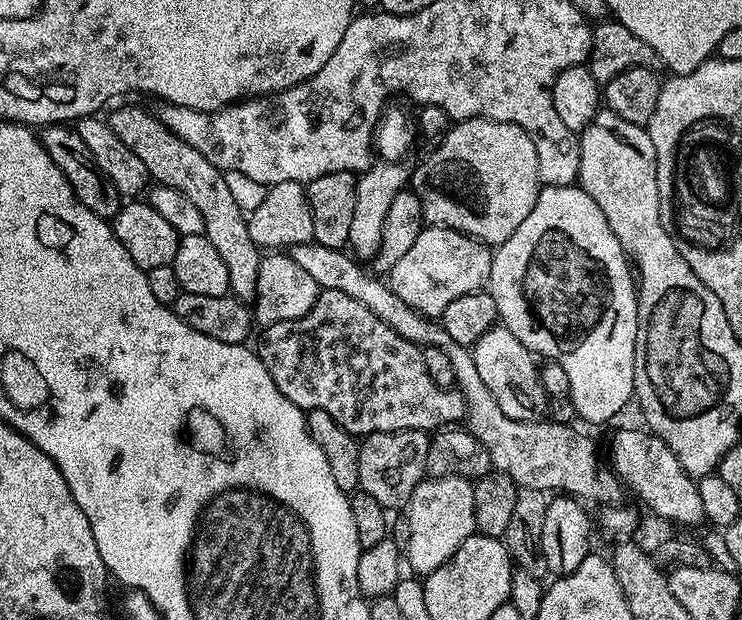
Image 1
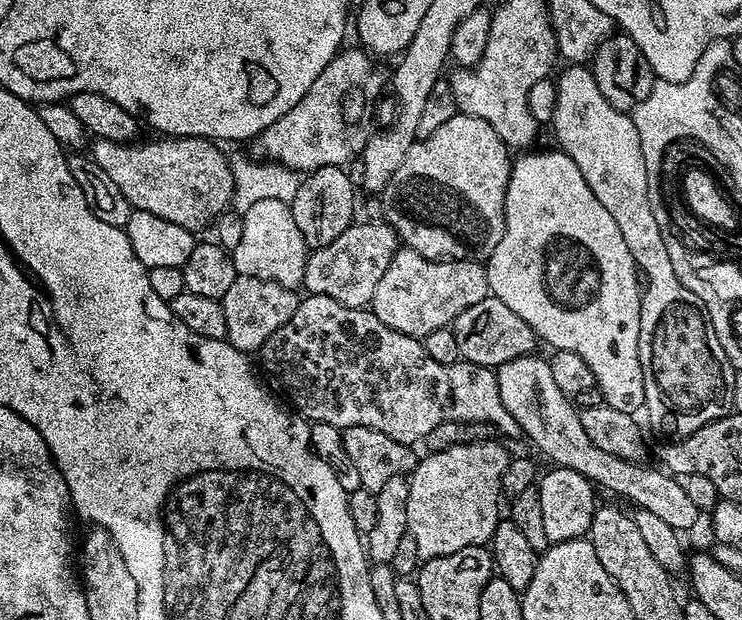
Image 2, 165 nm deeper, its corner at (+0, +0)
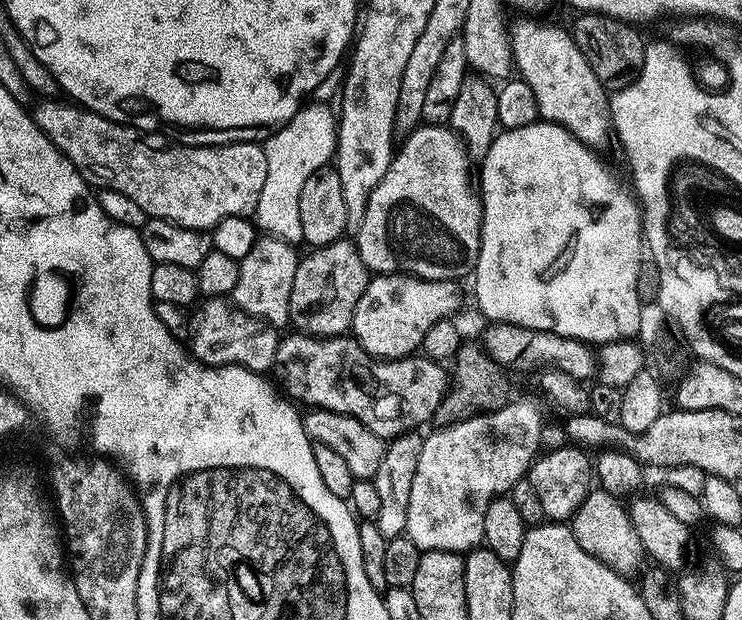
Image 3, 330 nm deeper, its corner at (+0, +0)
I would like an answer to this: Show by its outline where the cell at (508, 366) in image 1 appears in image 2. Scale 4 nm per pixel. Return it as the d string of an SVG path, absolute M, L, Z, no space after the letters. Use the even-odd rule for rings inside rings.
M536 354L520 356L510 362L501 364L496 370L499 393L502 394L503 405L506 406L511 416L518 422L521 433L525 437L528 436L533 444L552 460L550 462L553 465L572 469L591 480L597 487L601 489L604 487L620 496L626 496L630 501L634 502L633 505L649 510L650 514L657 515L662 522L677 532L683 532L683 530L694 527L697 520L700 519L700 513L694 502L687 496L683 483L661 469L658 469L658 471L654 468L646 468L644 464L618 458L617 455L598 450L598 446L587 437L586 430L582 427L579 409L575 409L573 406L575 403L562 394L562 390L555 385L547 359L538 357L539 355Z

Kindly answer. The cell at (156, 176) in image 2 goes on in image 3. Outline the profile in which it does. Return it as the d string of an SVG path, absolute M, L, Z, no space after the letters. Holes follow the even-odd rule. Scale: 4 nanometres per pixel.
M41 99L40 105L34 108L35 122L93 189L113 188L118 194L130 198L130 202L142 206L149 218L171 220L187 228L211 230L223 224L227 216L248 218L255 213L262 185L266 183L266 154L259 143L247 140L241 144L197 146L191 142L173 142L159 131L141 132L131 124L107 120L96 112L77 107L75 103L60 103L59 99Z

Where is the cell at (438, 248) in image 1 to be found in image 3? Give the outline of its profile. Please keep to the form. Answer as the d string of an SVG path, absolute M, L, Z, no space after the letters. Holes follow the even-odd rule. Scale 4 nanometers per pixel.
M411 274L373 275L362 298L358 298L358 306L352 315L351 335L363 348L367 348L371 356L386 360L411 356L423 345L426 330L430 330L434 322L442 322L457 315L455 312L460 308L460 286L455 280L423 280Z

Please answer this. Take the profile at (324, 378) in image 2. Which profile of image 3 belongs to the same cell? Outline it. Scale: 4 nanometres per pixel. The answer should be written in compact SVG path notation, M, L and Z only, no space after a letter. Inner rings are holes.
M295 334L277 343L271 371L276 372L275 383L293 401L313 409L325 408L361 420L374 434L395 438L419 429L419 424L435 417L442 398L450 388L450 376L443 363L428 359L423 354L403 356L400 360L386 360L371 356L355 338L348 334Z

